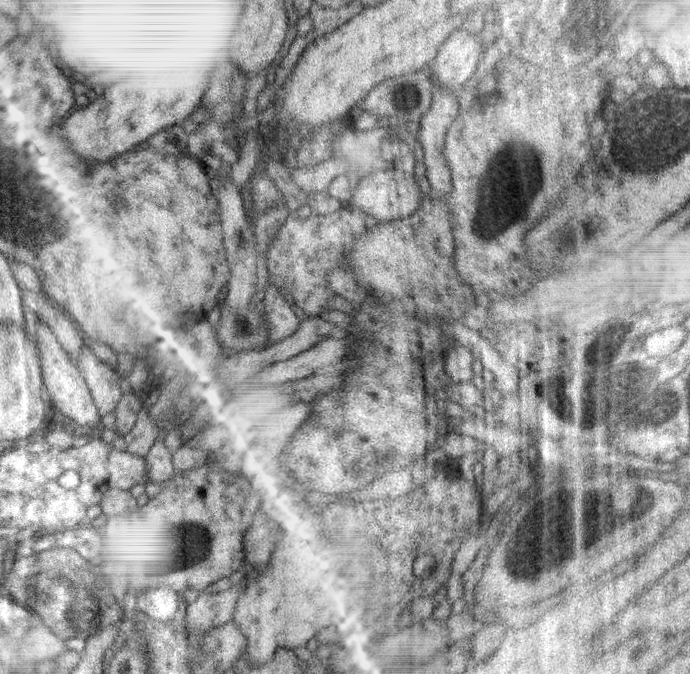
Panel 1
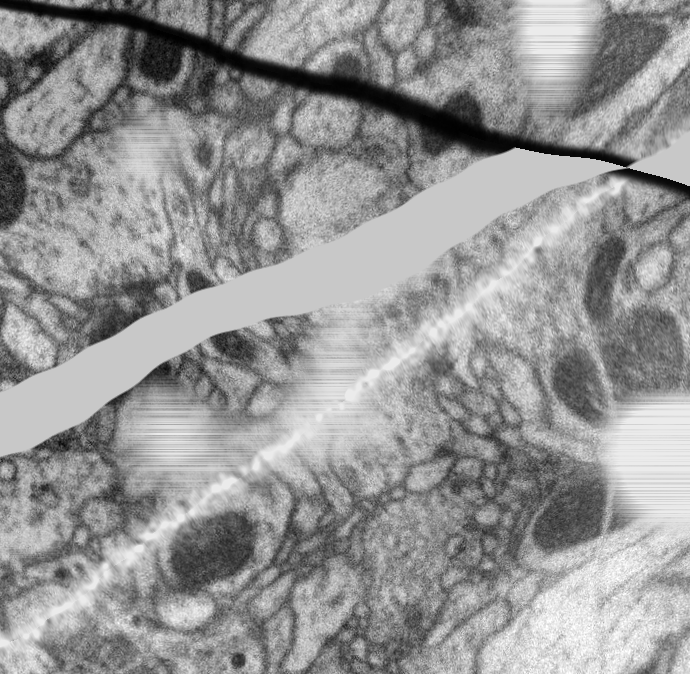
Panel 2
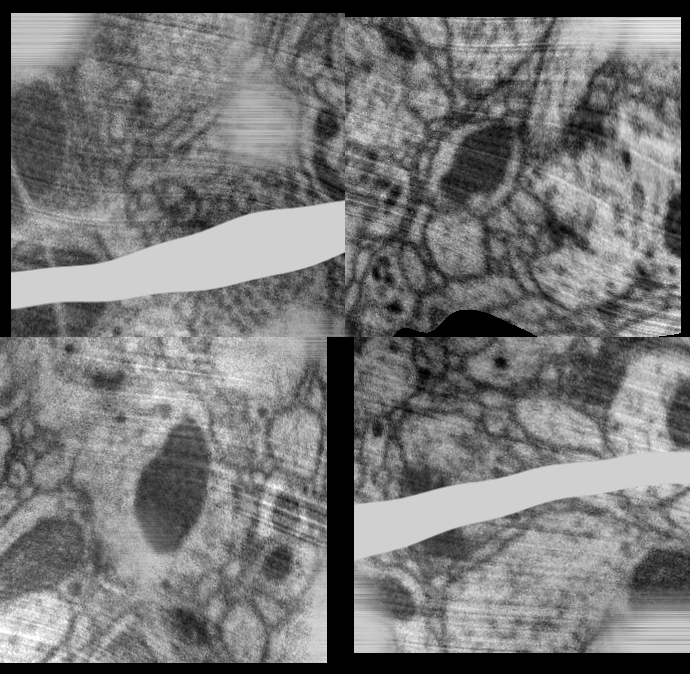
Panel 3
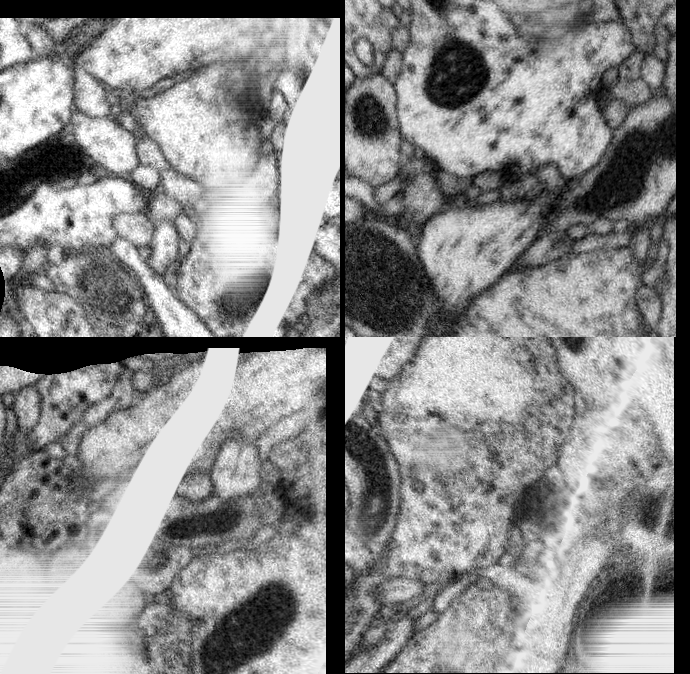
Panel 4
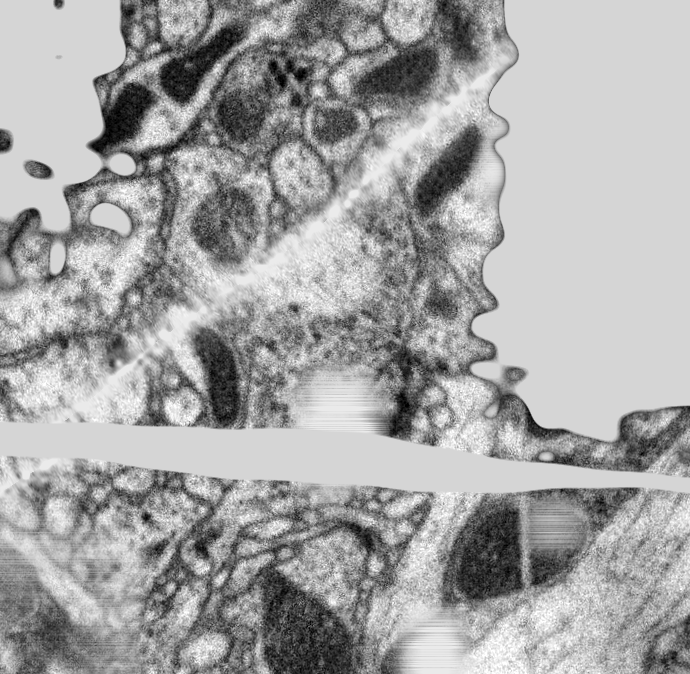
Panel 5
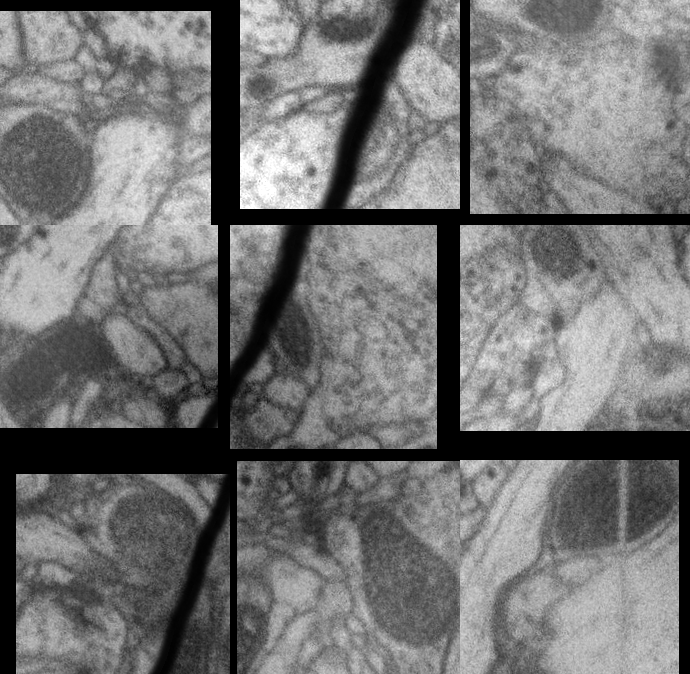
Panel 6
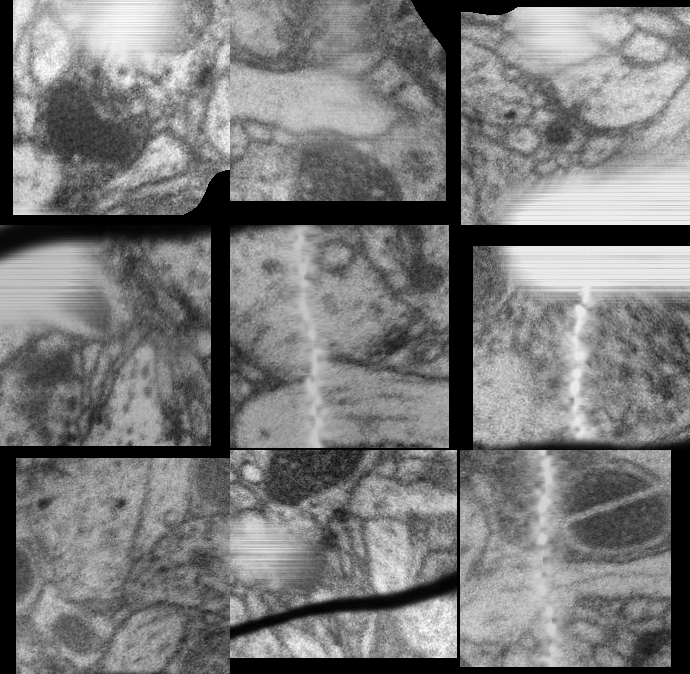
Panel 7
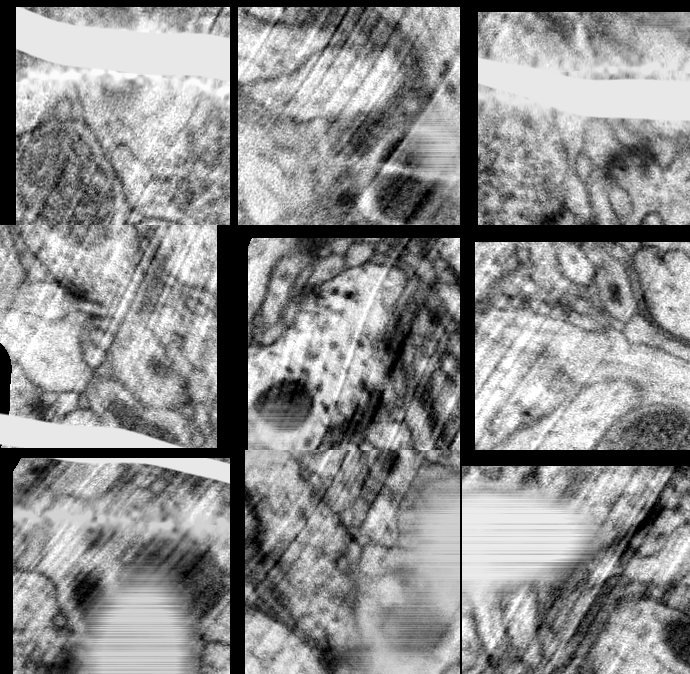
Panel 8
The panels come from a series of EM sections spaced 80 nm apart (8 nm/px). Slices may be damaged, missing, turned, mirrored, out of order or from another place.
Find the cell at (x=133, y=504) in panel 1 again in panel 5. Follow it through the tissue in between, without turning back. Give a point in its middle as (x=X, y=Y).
(x=19, y=511)

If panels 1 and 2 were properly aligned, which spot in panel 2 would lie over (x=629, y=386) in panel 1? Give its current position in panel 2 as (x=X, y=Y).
(x=654, y=359)

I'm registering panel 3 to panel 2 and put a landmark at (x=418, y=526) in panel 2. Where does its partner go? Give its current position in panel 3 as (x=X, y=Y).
(x=190, y=67)

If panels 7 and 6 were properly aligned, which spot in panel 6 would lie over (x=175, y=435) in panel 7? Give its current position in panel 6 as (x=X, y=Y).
(x=172, y=72)

